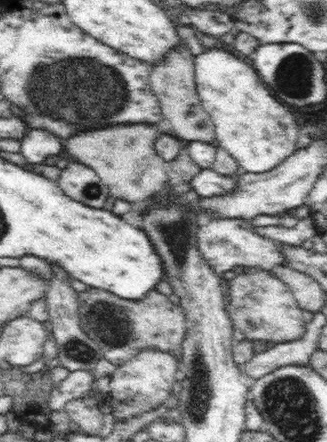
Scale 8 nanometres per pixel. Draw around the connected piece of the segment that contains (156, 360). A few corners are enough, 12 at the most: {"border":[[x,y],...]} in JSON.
{"border":[[145,348],[110,375],[118,420],[170,398],[180,359]]}

